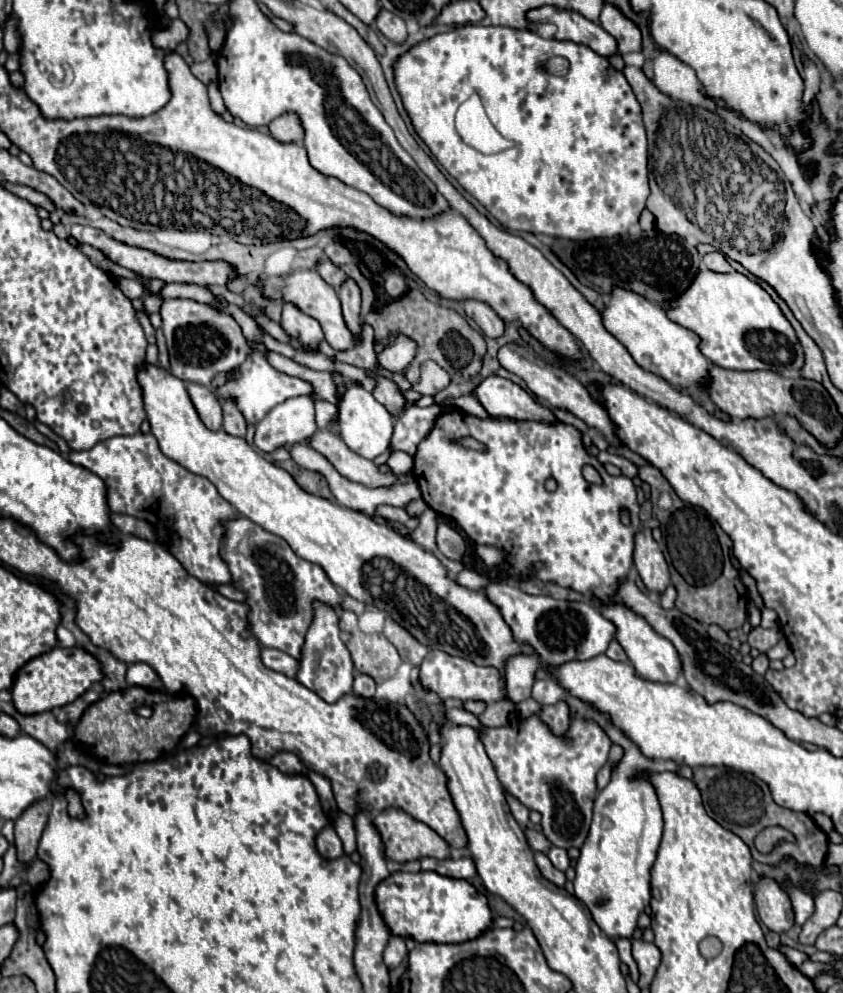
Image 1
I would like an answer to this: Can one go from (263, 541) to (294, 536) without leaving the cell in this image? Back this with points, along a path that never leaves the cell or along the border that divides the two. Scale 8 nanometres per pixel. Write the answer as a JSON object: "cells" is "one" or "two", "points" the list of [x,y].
{"cells":"two","points":[[248,519],[261,526],[263,530],[267,530],[267,532],[271,532],[271,534],[275,534],[275,536],[285,540],[299,558],[307,561]]}

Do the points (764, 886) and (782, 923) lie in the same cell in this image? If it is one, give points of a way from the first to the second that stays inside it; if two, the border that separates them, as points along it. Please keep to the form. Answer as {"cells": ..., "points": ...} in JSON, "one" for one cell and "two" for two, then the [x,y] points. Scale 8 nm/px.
{"cells":"one","points":[[774,905]]}

